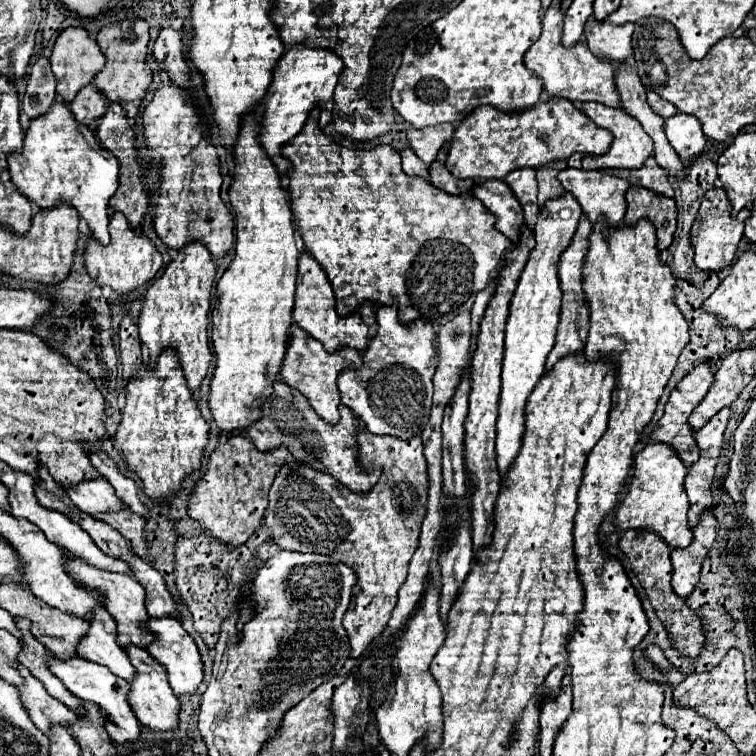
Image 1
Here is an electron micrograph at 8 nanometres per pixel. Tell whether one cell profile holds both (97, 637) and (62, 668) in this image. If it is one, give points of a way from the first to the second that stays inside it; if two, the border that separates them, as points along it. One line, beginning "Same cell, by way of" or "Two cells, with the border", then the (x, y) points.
Two cells, with the border (77, 656), (92, 663), (103, 665), (110, 669), (116, 677), (130, 682)

